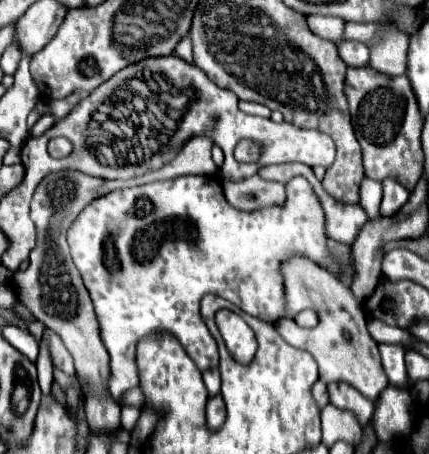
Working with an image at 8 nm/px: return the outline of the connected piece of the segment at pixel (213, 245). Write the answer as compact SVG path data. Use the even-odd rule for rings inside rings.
M179 176L171 180L151 182L145 186L115 190L105 196L95 198L71 224L67 232L67 242L75 266L79 268L83 282L93 298L95 314L101 326L103 344L111 356L111 382L109 390L119 402L121 394L137 386L137 366L135 366L135 348L137 340L153 332L169 332L175 336L185 350L193 350L193 362L199 370L217 368L219 352L215 348L213 336L209 334L201 314L199 302L205 294L221 296L241 310L249 312L255 318L265 322L277 322L283 316L283 276L279 266L285 258L299 252L311 258L315 264L327 266L333 272L341 268L329 256L325 246L325 226L323 210L317 196L313 194L309 182L301 176L293 178L287 186L285 206L269 206L253 212L239 212L231 208L223 196L221 182L211 176ZM127 298L145 298L145 322L141 324L135 314L131 300Z

